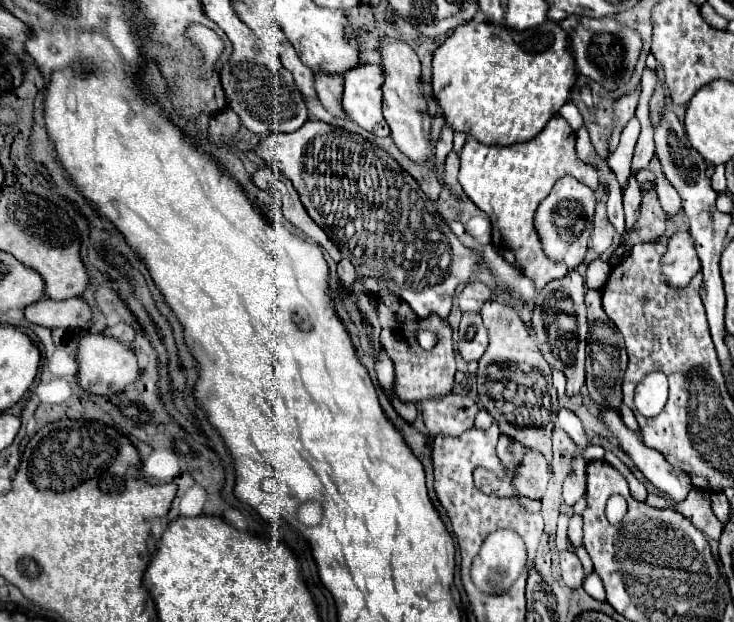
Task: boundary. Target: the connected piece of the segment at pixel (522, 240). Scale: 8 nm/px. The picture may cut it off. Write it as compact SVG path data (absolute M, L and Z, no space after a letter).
M555 114L545 130L533 140L511 146L487 146L473 136L467 136L467 142L461 150L461 170L459 184L467 198L483 210L493 224L493 246L495 250L513 264L521 274L531 278L537 290L555 278L563 278L567 268L549 260L543 252L539 234L533 226L533 216L539 202L551 192L553 184L563 174L573 174L591 190L597 190L599 176L597 170L585 164L575 152L575 130L565 122L561 114Z

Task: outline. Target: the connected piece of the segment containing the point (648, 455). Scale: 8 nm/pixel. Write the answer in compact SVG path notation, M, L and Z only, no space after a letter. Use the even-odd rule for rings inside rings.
M601 410L601 412L599 412L599 418L601 418L601 422L619 438L621 448L631 456L631 460L635 462L635 466L645 474L645 478L647 478L651 484L655 484L663 494L667 494L667 496L669 496L671 500L675 500L675 502L681 502L681 500L687 498L687 494L691 492L693 484L691 484L691 478L689 478L683 470L675 470L675 468L663 458L661 452L657 452L657 450L653 450L653 448L647 448L647 446L637 438L637 434L631 432L631 430L623 424L623 418L621 418L615 410Z

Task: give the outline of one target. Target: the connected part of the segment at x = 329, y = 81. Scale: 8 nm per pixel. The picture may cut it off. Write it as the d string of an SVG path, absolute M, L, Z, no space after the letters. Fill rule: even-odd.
M315 74L315 90L325 106L325 110L337 118L347 118L341 108L341 94L343 94L343 76L333 74Z

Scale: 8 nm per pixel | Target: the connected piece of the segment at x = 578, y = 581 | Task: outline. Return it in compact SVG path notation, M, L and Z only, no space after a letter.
M571 552L561 554L561 574L563 574L563 582L569 588L581 588L583 586L585 572L583 572L583 566L575 554L571 554Z

